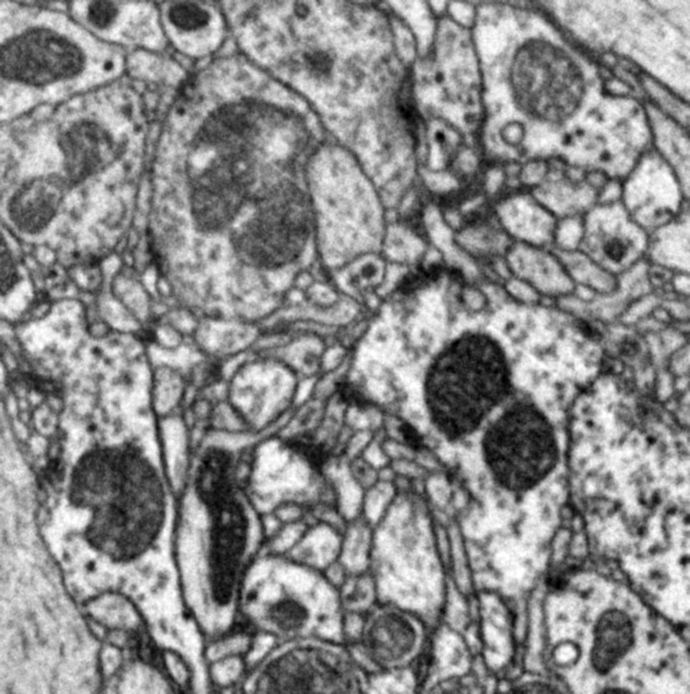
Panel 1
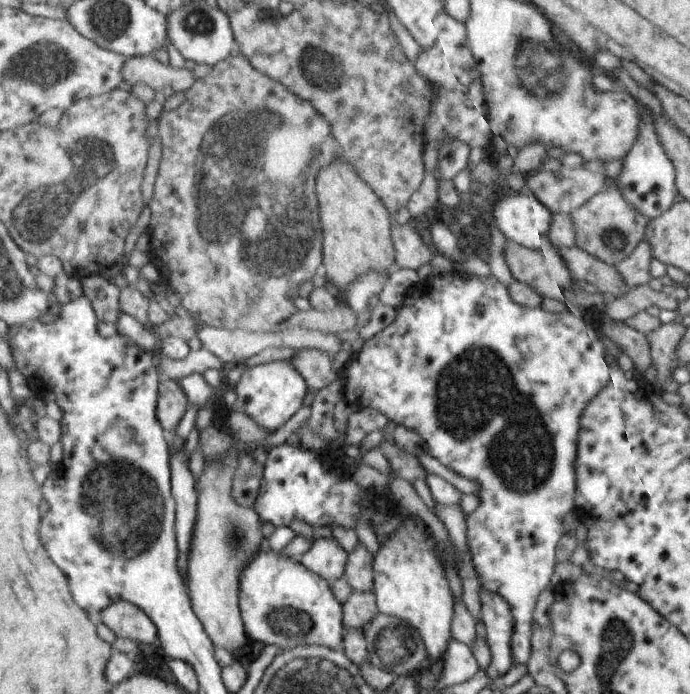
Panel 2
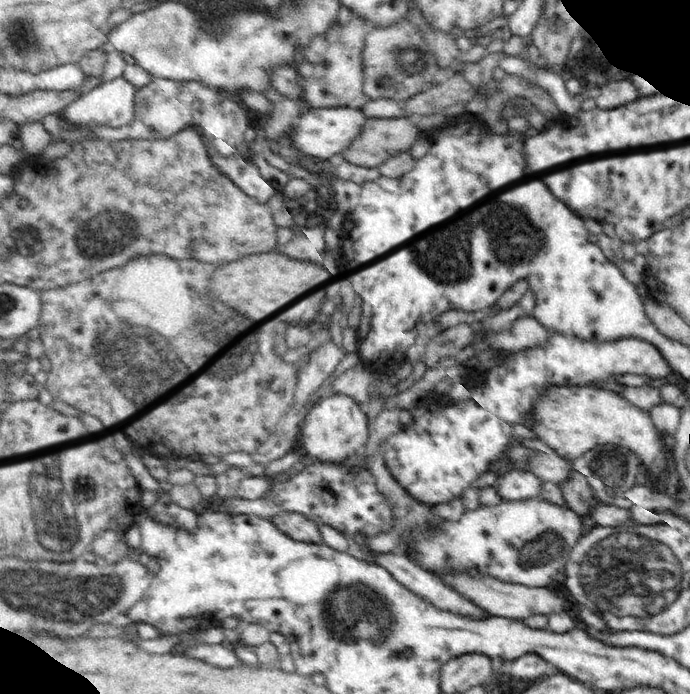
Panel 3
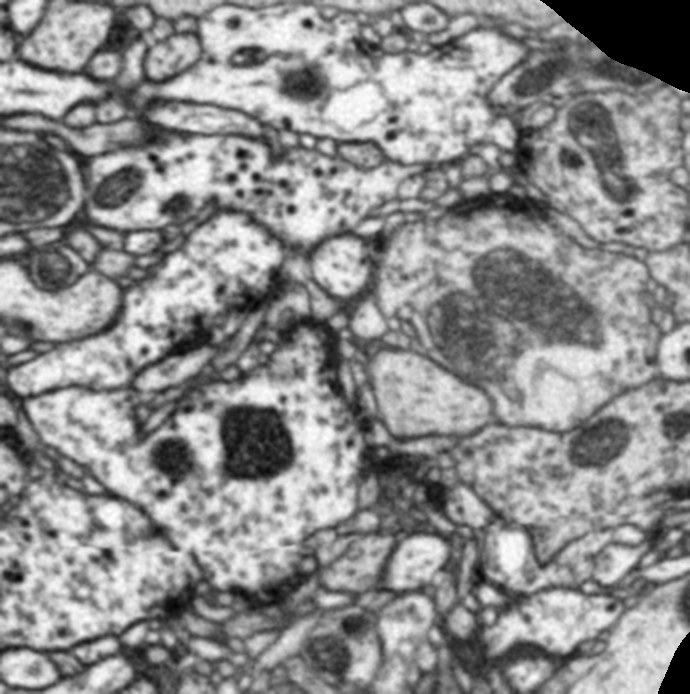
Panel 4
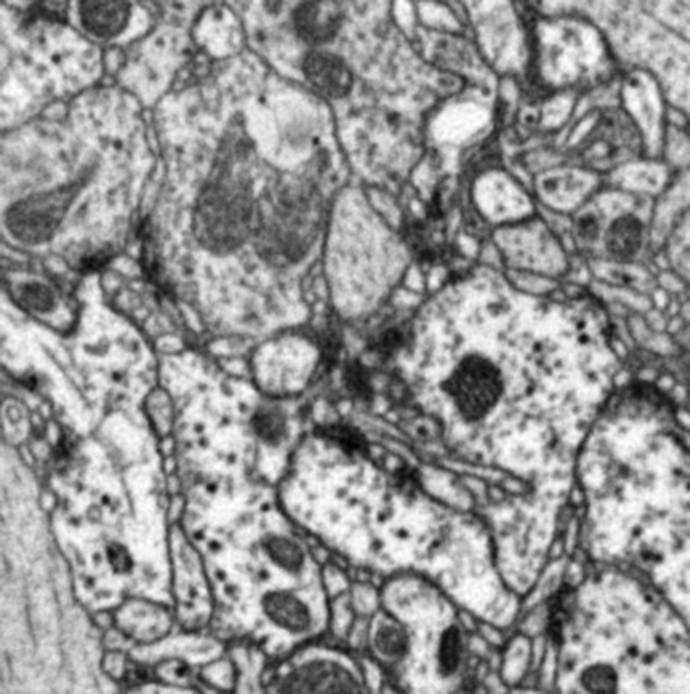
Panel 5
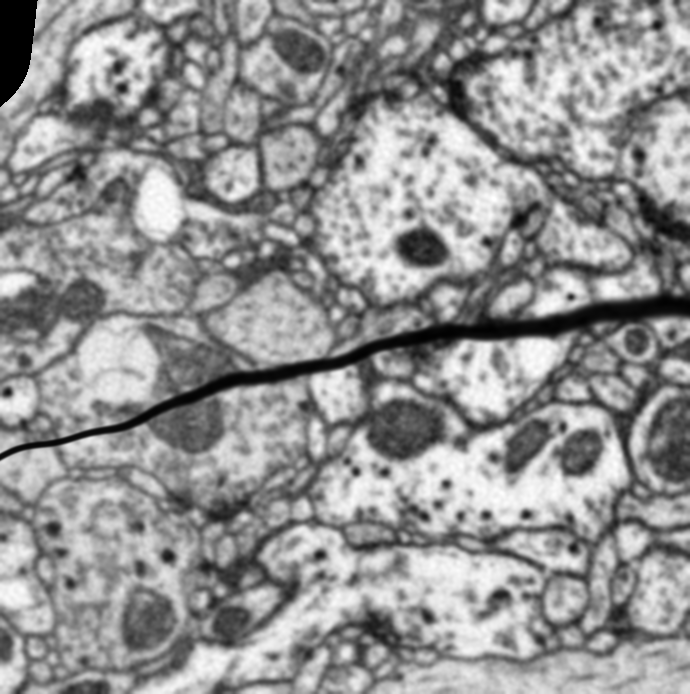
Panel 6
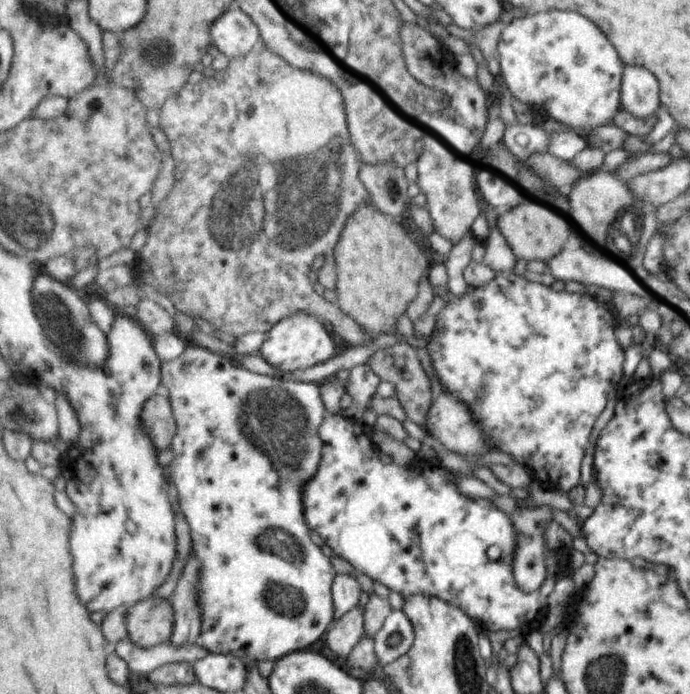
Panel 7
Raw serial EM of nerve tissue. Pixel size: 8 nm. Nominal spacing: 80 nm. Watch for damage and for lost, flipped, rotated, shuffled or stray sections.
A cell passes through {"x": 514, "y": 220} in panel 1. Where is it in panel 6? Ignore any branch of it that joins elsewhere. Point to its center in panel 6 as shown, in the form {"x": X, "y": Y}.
{"x": 232, "y": 174}

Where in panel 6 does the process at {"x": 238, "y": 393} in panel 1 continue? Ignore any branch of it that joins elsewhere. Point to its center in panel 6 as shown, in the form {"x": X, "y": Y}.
{"x": 338, "y": 387}

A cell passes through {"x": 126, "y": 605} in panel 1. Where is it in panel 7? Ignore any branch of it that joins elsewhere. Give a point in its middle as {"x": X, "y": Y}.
{"x": 151, "y": 623}

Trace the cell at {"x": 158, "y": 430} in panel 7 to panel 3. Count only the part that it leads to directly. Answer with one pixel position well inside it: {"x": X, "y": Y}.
{"x": 297, "y": 524}

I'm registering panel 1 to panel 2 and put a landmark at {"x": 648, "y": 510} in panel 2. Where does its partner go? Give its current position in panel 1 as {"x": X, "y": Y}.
{"x": 644, "y": 503}

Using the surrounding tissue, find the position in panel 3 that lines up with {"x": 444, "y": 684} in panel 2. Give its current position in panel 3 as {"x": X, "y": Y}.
{"x": 671, "y": 447}

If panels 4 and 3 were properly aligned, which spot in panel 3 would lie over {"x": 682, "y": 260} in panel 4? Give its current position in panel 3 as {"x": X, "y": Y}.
{"x": 9, "y": 388}

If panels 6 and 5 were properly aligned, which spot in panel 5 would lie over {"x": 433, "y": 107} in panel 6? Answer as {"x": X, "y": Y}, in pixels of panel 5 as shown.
{"x": 608, "y": 373}

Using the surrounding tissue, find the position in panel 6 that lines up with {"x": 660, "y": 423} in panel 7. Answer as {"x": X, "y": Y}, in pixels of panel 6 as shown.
{"x": 496, "y": 70}

